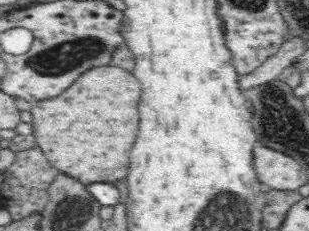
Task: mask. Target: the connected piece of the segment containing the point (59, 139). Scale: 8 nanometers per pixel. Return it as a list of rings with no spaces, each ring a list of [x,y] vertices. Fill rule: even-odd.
[[[111,65],[89,69],[57,97],[31,106],[32,135],[49,164],[59,172],[85,185],[115,183],[127,175],[129,147],[139,125],[139,99],[139,81],[129,71]]]

